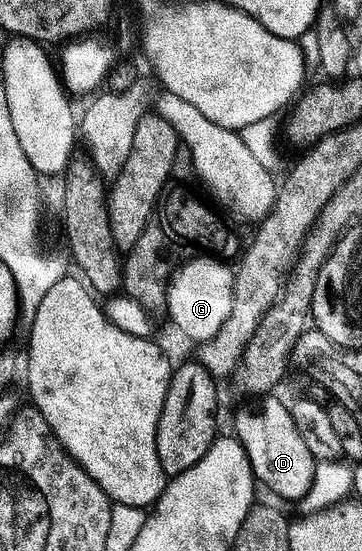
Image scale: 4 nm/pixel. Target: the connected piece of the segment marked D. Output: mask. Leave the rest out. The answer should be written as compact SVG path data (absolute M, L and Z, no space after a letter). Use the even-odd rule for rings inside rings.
M271 395L266 398L244 403L234 419L234 435L245 447L255 478L266 485L276 496L286 500L301 502L314 482L316 462L298 433L298 428L290 417L289 406Z

